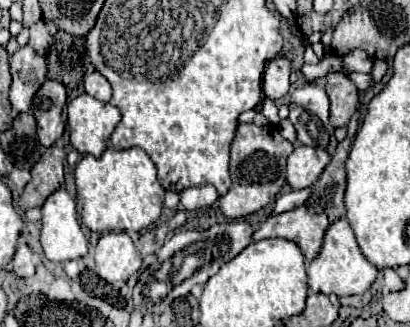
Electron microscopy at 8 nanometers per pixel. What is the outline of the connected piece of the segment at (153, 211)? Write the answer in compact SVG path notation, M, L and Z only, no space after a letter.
M108 146L100 158L86 154L74 170L74 180L78 190L76 202L80 206L80 218L92 232L140 232L160 216L164 188L156 180L154 162L142 148L116 150Z

